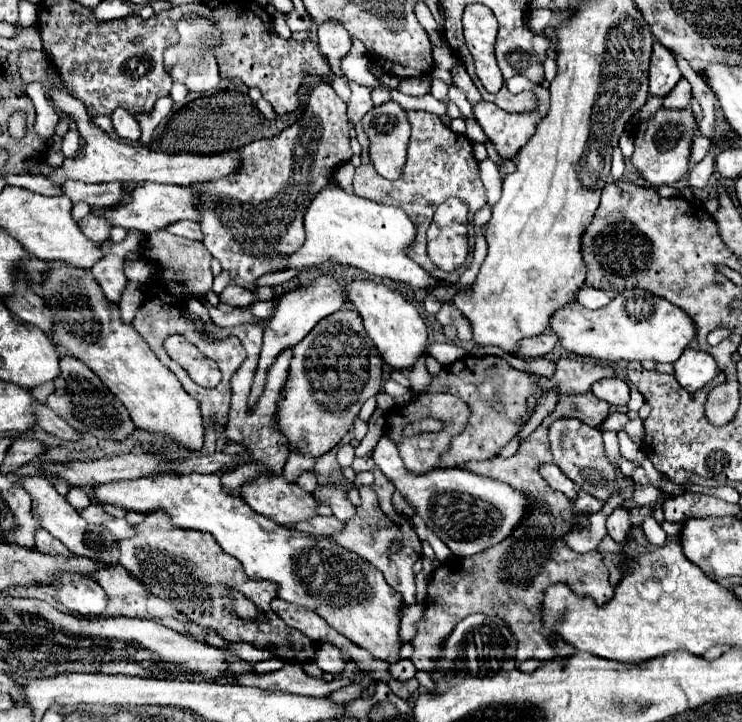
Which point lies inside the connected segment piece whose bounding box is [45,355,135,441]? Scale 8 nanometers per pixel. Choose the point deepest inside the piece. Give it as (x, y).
(79, 398)

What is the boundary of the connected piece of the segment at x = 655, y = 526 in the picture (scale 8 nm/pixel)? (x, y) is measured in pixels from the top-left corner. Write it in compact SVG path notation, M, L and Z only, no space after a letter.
M647 517L641 527L643 527L649 543L653 543L657 547L661 547L663 543L667 543L667 533L661 529L661 525L655 521L654 517Z

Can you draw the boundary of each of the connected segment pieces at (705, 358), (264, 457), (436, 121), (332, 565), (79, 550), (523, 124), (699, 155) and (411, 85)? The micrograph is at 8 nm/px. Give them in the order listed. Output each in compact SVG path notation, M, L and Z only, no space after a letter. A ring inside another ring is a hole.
M685 349L683 355L675 363L675 377L687 391L699 391L709 381L715 379L723 369L715 361L715 357L701 349Z
M190 299L187 302L187 309L194 312L202 318L203 325L208 335L213 338L225 338L229 335L237 335L247 351L247 359L245 363L239 367L239 371L231 377L231 393L233 393L233 401L231 401L231 411L229 411L229 423L227 423L227 437L233 443L243 443L249 453L251 459L257 463L263 463L269 473L273 475L281 475L285 461L289 457L289 447L287 441L281 437L281 431L275 429L275 411L277 411L277 403L283 397L285 391L285 381L289 375L289 361L291 361L291 349L283 351L275 363L271 365L271 371L267 373L267 383L263 389L263 395L259 397L259 403L255 403L255 407L249 405L249 393L251 393L251 383L255 377L255 367L259 361L259 351L261 351L261 341L263 341L263 327L267 325L269 319L257 321L257 323L243 323L234 327L220 328L216 326L209 318L208 309L197 299Z
M349 83L351 85L351 101L347 105L347 115L349 119L353 121L355 129L357 129L357 141L361 143L363 151L361 151L361 165L355 169L355 179L353 179L353 189L355 189L355 195L359 197L367 197L371 201L377 201L377 203L383 203L383 205L395 205L395 207L401 207L409 219L415 223L415 229L417 229L417 237L415 241L409 245L407 249L407 255L419 263L429 275L433 275L435 279L443 281L443 283L455 283L459 281L461 273L471 265L473 261L473 249L475 246L475 235L473 228L473 217L487 201L485 201L485 187L479 179L479 165L477 165L477 159L473 157L473 145L471 141L465 137L465 135L459 135L455 131L451 131L445 123L441 123L441 119L433 113L425 113L425 111L408 111L407 117L411 125L411 136L407 149L407 165L405 165L405 173L403 173L403 179L399 181L387 181L383 177L379 177L379 173L373 169L371 165L371 159L369 159L369 153L367 153L367 137L361 129L361 117L365 115L365 111L369 111L373 107L373 101L371 101L371 89L369 87L363 87L363 85L357 85L357 83ZM449 197L459 197L463 199L467 205L469 205L468 213L468 243L469 254L467 261L463 263L463 267L459 267L457 271L453 273L445 273L441 269L437 269L429 257L427 257L427 251L425 251L425 233L431 225L431 219L433 219L433 209L439 207L445 199Z
M227 468L223 473L211 473L211 475L157 475L157 477L141 477L135 481L113 481L105 485L95 485L93 497L99 503L109 503L125 511L139 511L139 513L151 513L151 511L163 511L173 519L175 527L183 529L197 529L203 533L211 533L219 547L235 557L249 579L267 579L277 583L277 597L303 605L317 615L321 615L335 631L351 639L355 645L367 649L375 659L385 661L399 661L399 609L403 605L403 597L395 593L387 581L383 579L381 571L375 569L371 563L363 561L359 555L343 549L341 545L333 543L327 537L315 537L299 531L291 531L287 527L279 527L275 521L267 519L265 515L259 515L243 503L243 499L231 491L227 491L221 485L221 477L231 469Z
M15 475L13 479L31 495L35 521L43 529L47 529L53 537L57 537L71 553L91 557L91 559L97 559L101 563L119 563L119 551L117 551L117 545L115 545L117 539L103 525L91 525L83 517L79 517L79 513L67 503L67 499L55 491L55 487L49 483L49 479L37 477L37 475L35 477Z
M535 85L537 109L525 113L509 113L489 101L479 101L473 111L477 123L483 127L499 155L513 159L535 131L535 125L549 109L549 91L541 85Z
M695 133L693 145L691 145L691 163L699 163L699 161L705 157L705 153L709 151L711 143L713 143L711 139L701 137L701 135L697 135L697 133Z
M427 75L427 77L419 77L419 79L403 79L403 81L399 83L399 91L403 91L405 95L419 97L419 95L429 93L431 83L433 83L433 77L431 77L431 75Z

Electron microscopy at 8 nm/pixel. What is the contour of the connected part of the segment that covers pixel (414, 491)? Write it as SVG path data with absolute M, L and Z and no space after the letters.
M389 437L379 439L377 447L371 453L371 459L401 493L407 505L415 509L415 513L425 521L425 525L433 533L437 533L439 539L457 557L475 555L509 537L533 503L527 495L513 491L501 481L487 479L459 467L431 469L427 473L415 475L413 471L407 471L397 453L397 445Z

